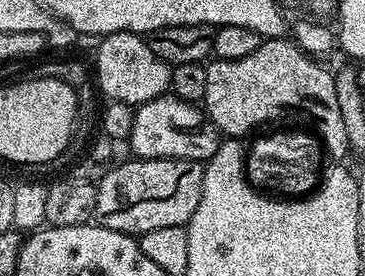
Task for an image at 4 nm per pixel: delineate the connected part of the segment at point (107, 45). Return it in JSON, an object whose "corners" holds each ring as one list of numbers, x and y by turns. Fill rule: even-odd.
{"corners":[[116,32,105,35,99,42,102,43,98,46,94,66,98,69,98,86,107,94,105,97,109,101,137,108,148,100,163,97,170,90,172,67,148,48,143,35]]}

